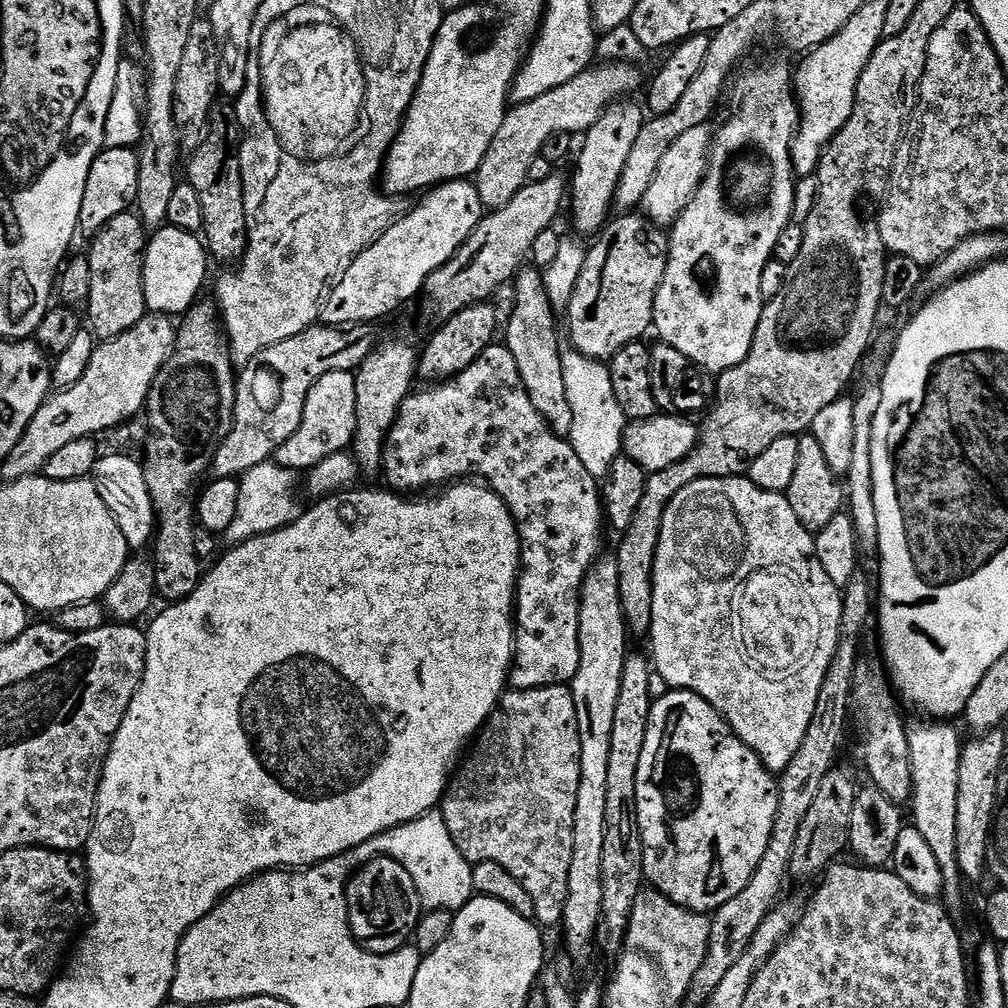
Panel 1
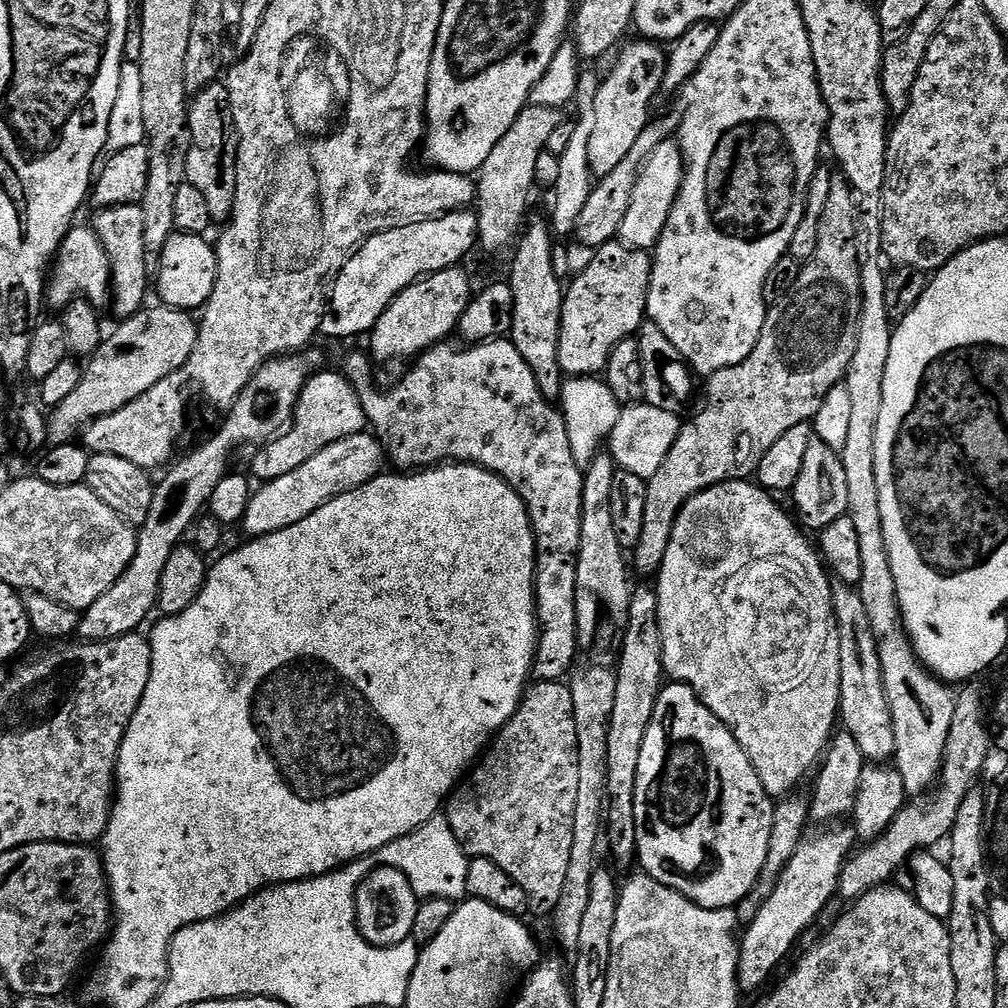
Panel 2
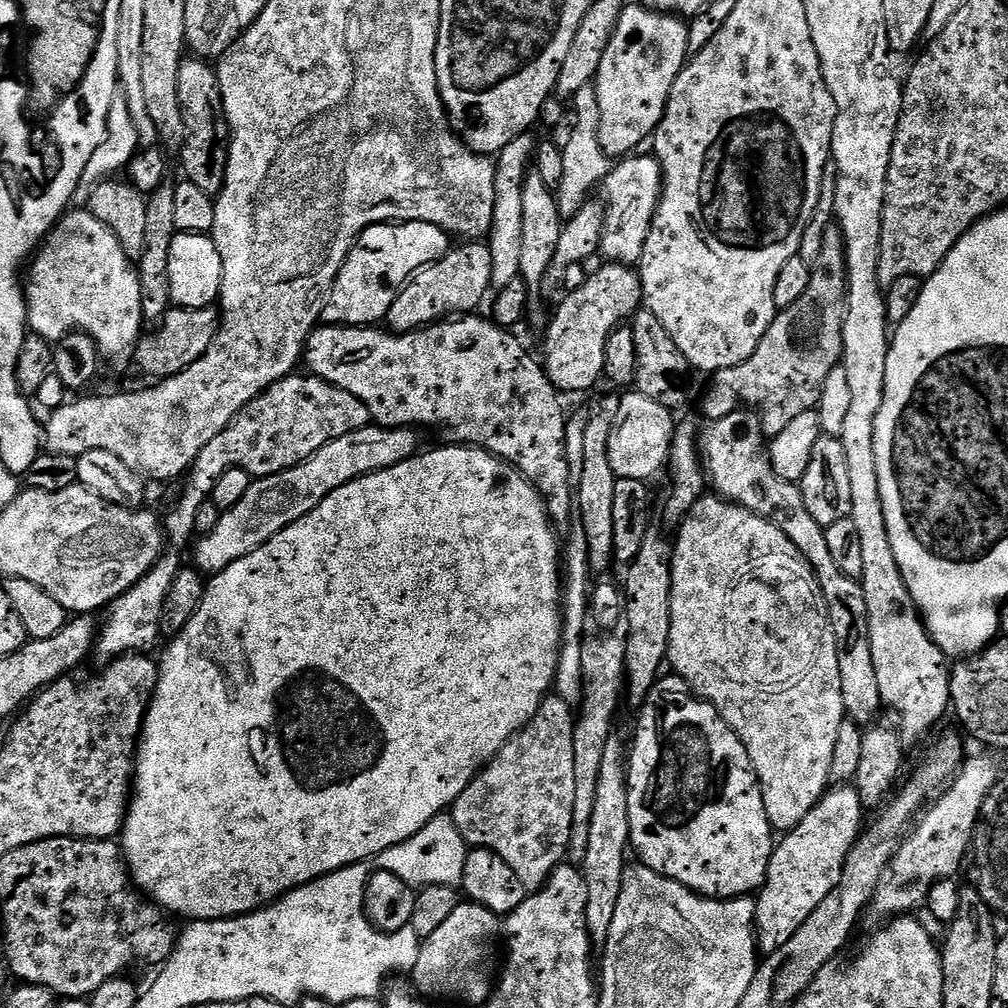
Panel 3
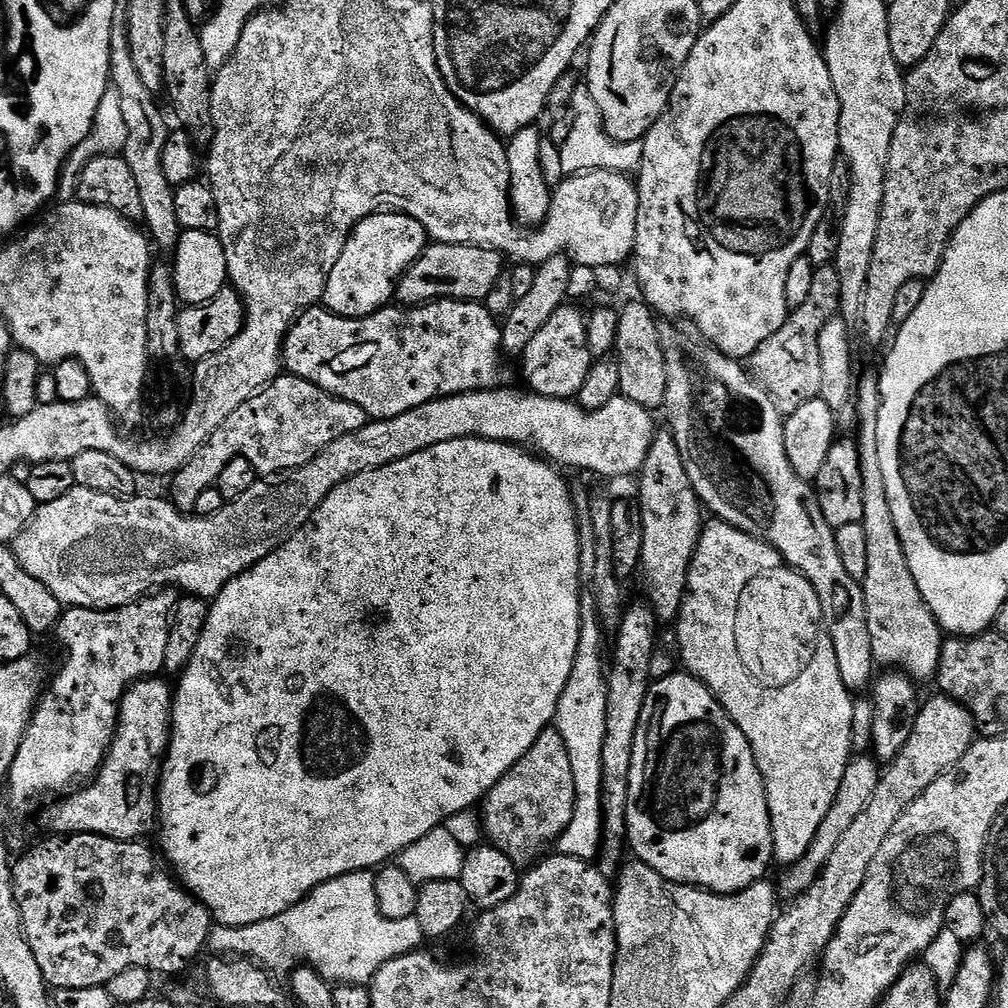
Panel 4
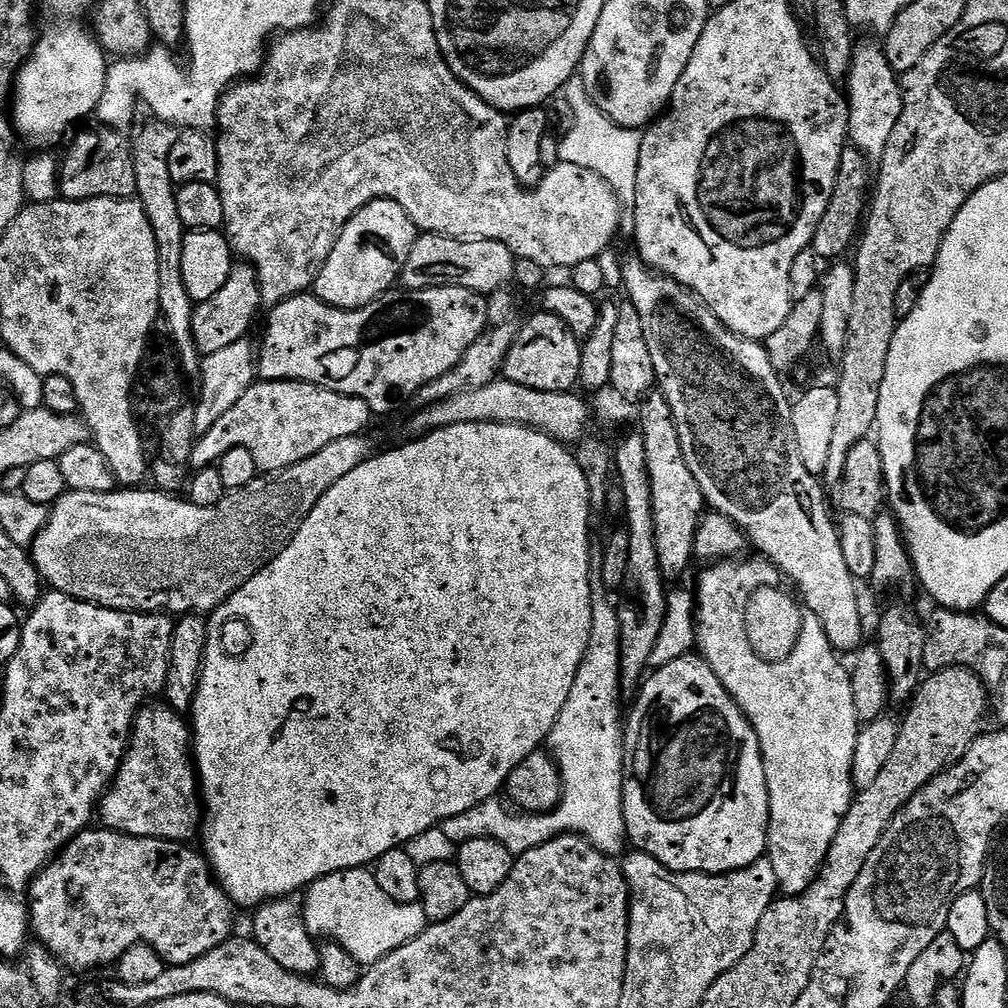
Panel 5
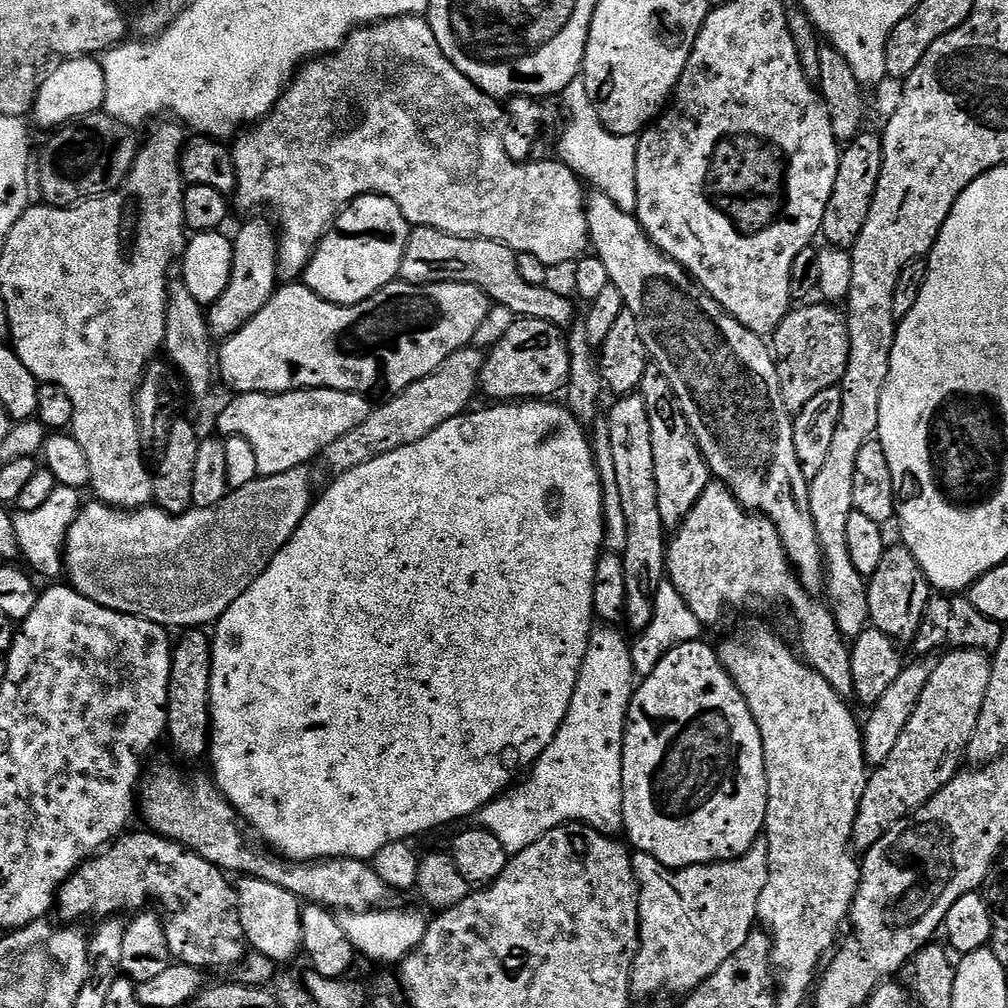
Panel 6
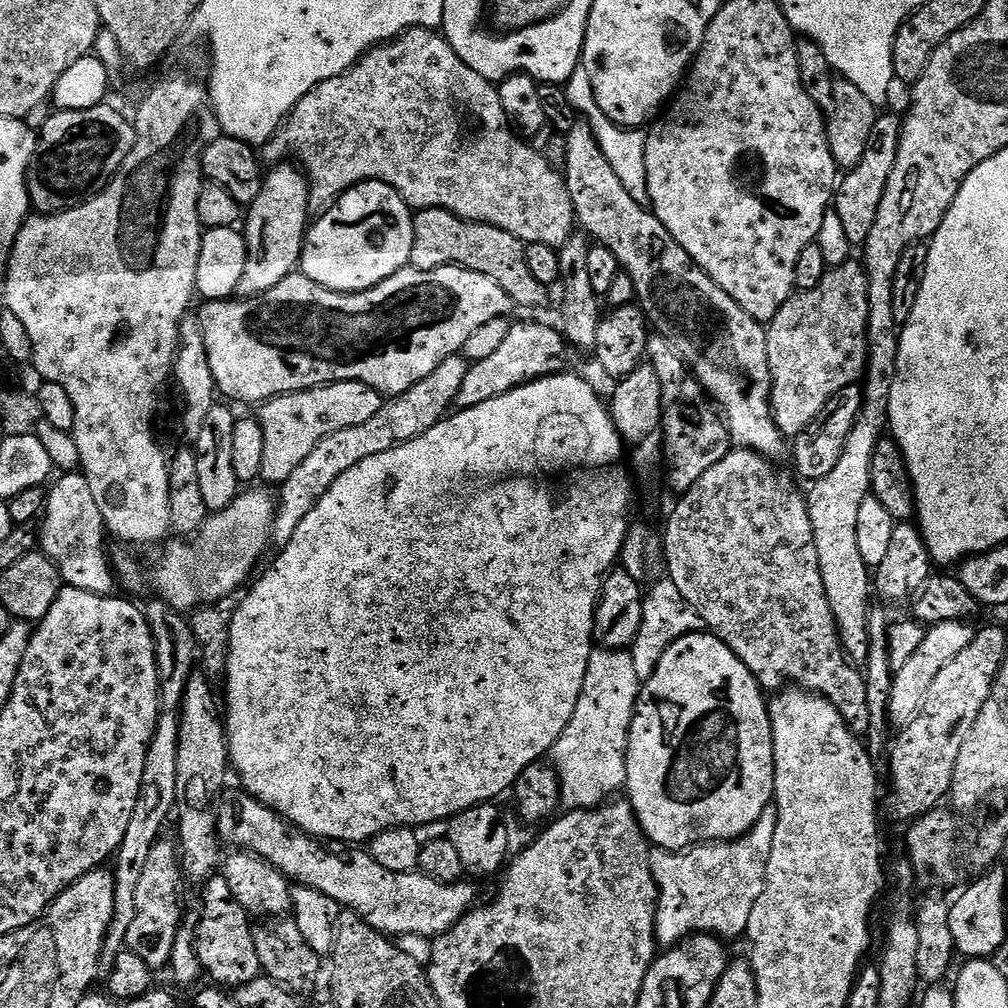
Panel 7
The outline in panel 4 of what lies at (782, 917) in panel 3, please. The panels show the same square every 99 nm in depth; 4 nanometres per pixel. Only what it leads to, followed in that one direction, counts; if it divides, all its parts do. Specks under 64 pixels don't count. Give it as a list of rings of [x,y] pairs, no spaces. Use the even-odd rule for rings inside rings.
[[[860,754],[855,758],[849,759],[848,765],[844,767],[840,784],[836,787],[834,802],[830,806],[820,828],[817,830],[812,844],[809,845],[808,852],[796,864],[791,865],[785,871],[788,873],[785,874],[784,881],[779,881],[779,891],[783,895],[785,892],[785,897],[791,898],[804,892],[805,889],[809,888],[816,881],[817,876],[820,875],[823,869],[824,863],[826,863],[834,850],[838,838],[844,833],[844,829],[850,826],[850,822],[862,812],[866,802],[870,798],[870,794],[878,786],[880,773],[881,769],[878,767],[877,761],[871,755]]]

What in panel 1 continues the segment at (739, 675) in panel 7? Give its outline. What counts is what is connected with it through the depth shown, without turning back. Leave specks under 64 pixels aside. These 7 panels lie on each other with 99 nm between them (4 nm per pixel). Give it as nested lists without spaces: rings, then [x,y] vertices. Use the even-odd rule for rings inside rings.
[[[668,690],[665,693],[661,700],[659,697],[652,705],[652,720],[646,730],[646,746],[642,746],[642,762],[638,762],[636,809],[640,841],[644,847],[644,879],[655,891],[661,892],[678,906],[687,908],[689,912],[711,914],[730,902],[730,898],[735,898],[745,888],[746,882],[750,882],[754,870],[758,870],[758,862],[762,862],[762,854],[766,854],[766,846],[770,842],[770,830],[774,830],[774,816],[778,814],[778,780],[760,761],[758,753],[738,739],[732,727],[724,721],[718,710],[714,710],[714,706],[710,706],[710,702],[693,692]]]

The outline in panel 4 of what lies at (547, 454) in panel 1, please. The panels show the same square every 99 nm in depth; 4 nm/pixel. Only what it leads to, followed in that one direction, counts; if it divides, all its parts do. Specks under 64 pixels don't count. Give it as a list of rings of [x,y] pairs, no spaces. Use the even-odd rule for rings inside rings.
[[[433,300],[419,306],[389,306],[378,309],[374,314],[354,318],[348,316],[335,316],[323,306],[313,306],[307,312],[303,312],[294,321],[284,338],[282,345],[282,364],[291,375],[309,380],[314,386],[326,390],[331,396],[340,396],[346,402],[354,402],[366,410],[366,414],[372,420],[389,420],[398,418],[398,414],[406,414],[414,406],[422,406],[426,402],[434,402],[443,396],[453,396],[463,392],[481,392],[483,388],[494,388],[501,383],[500,380],[500,356],[502,357],[502,341],[500,339],[501,325],[497,317],[483,303],[475,300]]]

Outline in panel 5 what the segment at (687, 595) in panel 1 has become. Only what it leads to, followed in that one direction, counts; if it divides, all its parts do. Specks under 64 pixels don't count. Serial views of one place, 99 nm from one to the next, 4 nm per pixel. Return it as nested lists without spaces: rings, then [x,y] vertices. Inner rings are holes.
[[[725,558],[705,567],[708,569],[694,587],[698,652],[756,731],[768,787],[766,860],[776,871],[779,887],[785,893],[799,894],[816,879],[825,857],[823,851],[811,852],[804,845],[804,820],[815,814],[816,796],[822,803],[833,804],[839,810],[847,809],[852,803],[854,750],[862,725],[856,718],[849,669],[836,661],[837,653],[826,638],[823,626],[818,622],[804,624],[801,605],[772,585],[782,580],[782,576],[767,559],[744,559]]]

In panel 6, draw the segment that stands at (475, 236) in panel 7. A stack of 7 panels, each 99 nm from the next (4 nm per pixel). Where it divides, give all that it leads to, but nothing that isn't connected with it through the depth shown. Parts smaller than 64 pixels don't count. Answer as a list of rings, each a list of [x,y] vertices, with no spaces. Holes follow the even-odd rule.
[[[413,227],[408,234],[399,279],[405,284],[473,284],[481,288],[489,300],[506,306],[518,318],[545,320],[561,330],[567,329],[576,316],[575,306],[552,286],[526,282],[519,273],[516,257],[517,253],[496,240],[462,238],[433,228]]]

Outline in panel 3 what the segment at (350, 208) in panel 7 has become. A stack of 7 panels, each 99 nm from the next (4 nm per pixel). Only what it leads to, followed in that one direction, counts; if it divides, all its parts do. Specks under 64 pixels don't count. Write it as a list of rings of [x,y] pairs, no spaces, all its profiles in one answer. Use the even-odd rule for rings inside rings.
[[[405,220],[375,224],[356,239],[328,303],[324,306],[323,323],[328,326],[376,326],[387,317],[396,293],[418,270],[438,262],[450,251],[449,233],[430,222]]]

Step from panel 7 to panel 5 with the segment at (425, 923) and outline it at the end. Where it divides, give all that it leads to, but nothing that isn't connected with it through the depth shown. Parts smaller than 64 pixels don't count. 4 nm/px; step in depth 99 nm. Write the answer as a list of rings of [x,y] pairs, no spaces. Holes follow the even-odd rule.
[[[152,702],[140,709],[140,715],[137,716],[135,724],[132,725],[132,738],[128,745],[127,752],[124,753],[123,760],[120,761],[120,770],[112,782],[111,788],[104,793],[98,805],[98,820],[101,820],[103,827],[110,832],[121,832],[127,836],[137,836],[138,838],[158,838],[159,840],[174,840],[177,842],[191,841],[191,836],[197,835],[198,829],[202,824],[202,804],[198,799],[198,772],[194,767],[193,757],[190,755],[190,728],[187,723],[184,724],[181,715],[169,708],[167,703]]]

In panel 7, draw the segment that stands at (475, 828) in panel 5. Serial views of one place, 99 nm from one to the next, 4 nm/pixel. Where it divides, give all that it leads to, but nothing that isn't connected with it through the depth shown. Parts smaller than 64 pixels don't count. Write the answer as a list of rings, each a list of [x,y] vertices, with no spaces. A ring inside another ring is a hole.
[[[597,647],[586,666],[586,680],[582,682],[582,694],[578,694],[578,706],[562,730],[558,742],[550,753],[550,763],[560,779],[560,799],[568,810],[599,808],[601,804],[611,801],[616,791],[626,785],[626,750],[630,722],[636,713],[636,700],[640,697],[642,681],[634,670],[634,658],[631,651],[615,652],[609,648]]]

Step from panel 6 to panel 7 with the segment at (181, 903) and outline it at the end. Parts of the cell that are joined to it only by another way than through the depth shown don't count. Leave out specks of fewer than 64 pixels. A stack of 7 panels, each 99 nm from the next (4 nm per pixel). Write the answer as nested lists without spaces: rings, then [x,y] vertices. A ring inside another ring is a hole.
[[[222,874],[213,876],[203,892],[204,917],[196,928],[196,949],[200,954],[203,971],[207,975],[209,972],[217,980],[213,980],[217,985],[228,990],[235,990],[244,984],[254,982],[262,973],[258,962],[258,950],[254,950],[253,921],[230,892],[228,879]]]

